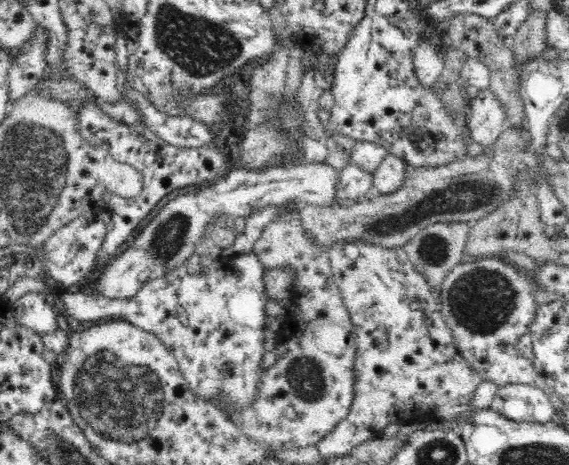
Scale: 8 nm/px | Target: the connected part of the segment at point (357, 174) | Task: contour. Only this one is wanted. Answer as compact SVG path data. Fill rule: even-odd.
M353 162L340 169L339 173L336 204L349 206L365 199L365 193L374 184L372 173L363 170Z

